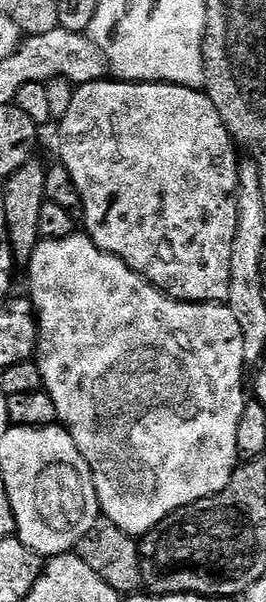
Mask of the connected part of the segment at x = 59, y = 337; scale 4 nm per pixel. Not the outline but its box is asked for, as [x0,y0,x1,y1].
[25,234,249,538]

